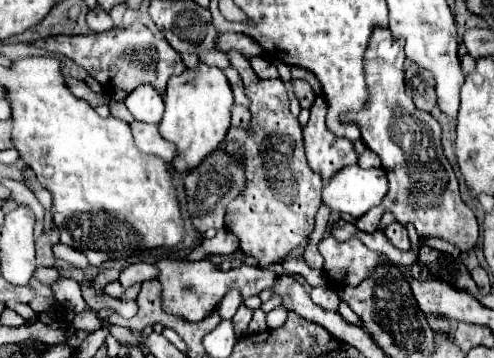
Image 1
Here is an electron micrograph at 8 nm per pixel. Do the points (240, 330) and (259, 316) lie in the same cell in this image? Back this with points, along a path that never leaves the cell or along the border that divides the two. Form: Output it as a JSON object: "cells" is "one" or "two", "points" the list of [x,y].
{"cells":"two","points":[[249,334],[248,327],[251,323],[251,320],[253,319],[254,311]]}

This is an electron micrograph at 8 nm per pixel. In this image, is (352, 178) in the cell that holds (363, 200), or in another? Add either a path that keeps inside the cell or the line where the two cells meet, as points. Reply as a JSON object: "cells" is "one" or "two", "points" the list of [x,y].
{"cells":"one","points":[[355,191]]}

